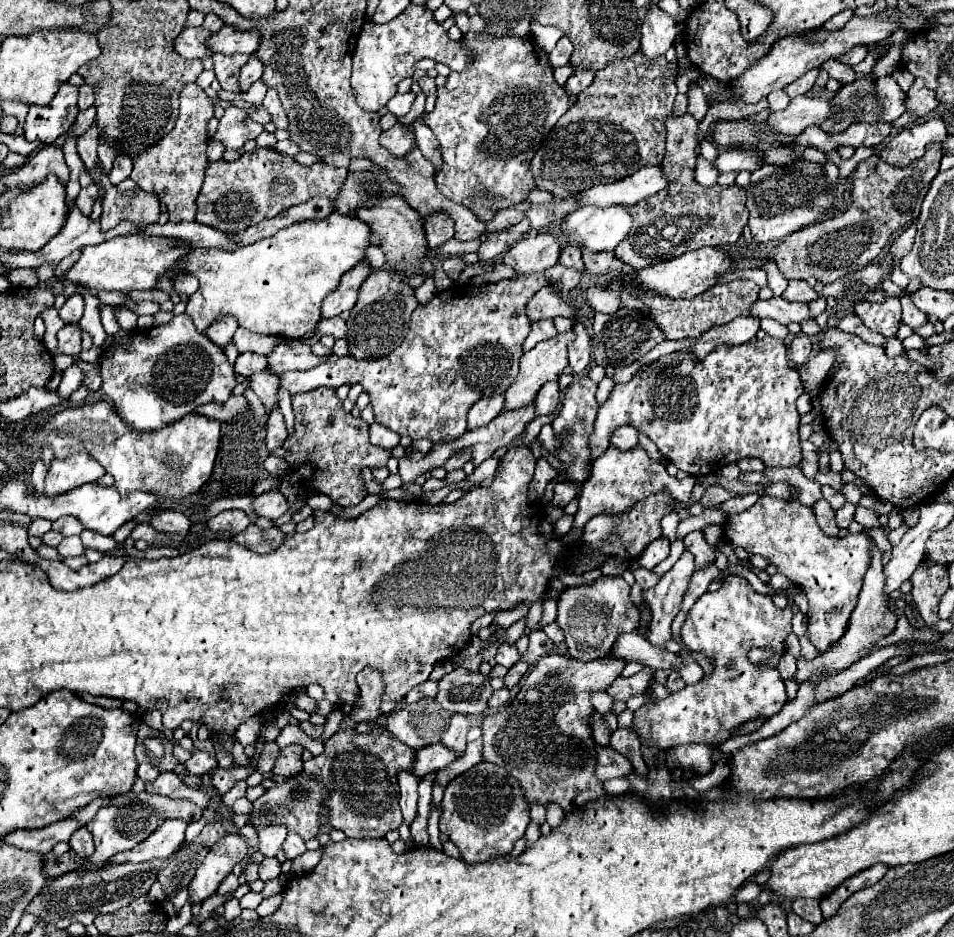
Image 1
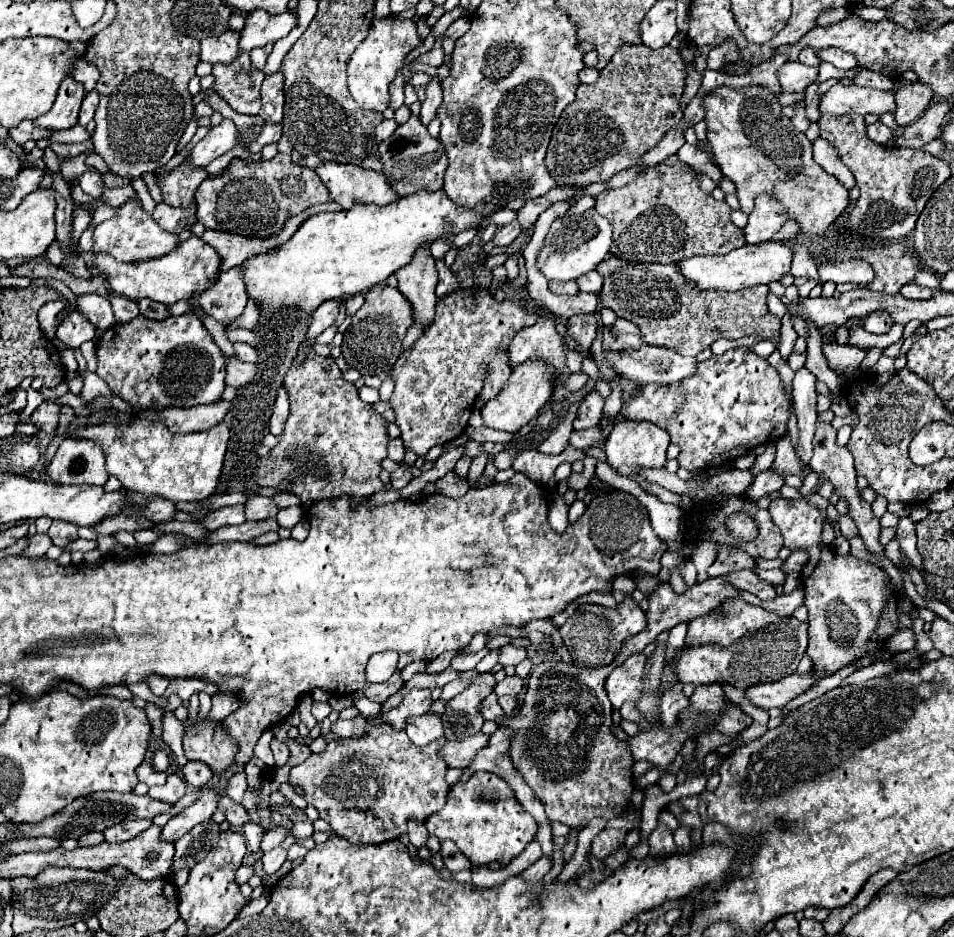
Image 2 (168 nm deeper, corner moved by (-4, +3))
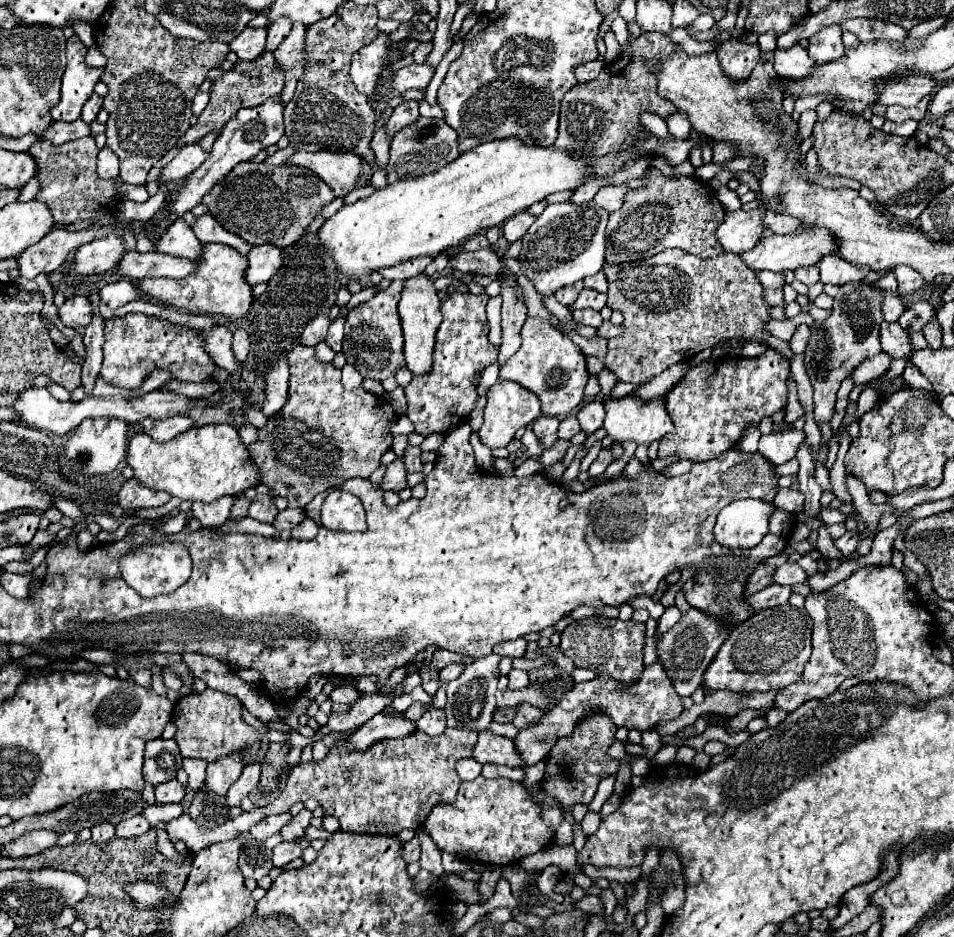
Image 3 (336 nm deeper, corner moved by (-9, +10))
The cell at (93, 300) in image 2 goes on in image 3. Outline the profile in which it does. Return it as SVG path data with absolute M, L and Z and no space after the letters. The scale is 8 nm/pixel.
M117 281L117 283L109 283L105 287L101 287L99 291L99 297L101 301L105 301L113 311L131 303L131 301L137 301L141 299L139 291L135 289L135 285L131 281Z

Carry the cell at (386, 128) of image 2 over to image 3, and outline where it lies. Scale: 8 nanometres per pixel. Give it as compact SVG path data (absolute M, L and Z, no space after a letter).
M379 129L375 131L371 149L373 149L373 155L375 155L377 167L385 169L387 167L387 161L389 161L389 141L387 141L387 135L383 131L379 131Z

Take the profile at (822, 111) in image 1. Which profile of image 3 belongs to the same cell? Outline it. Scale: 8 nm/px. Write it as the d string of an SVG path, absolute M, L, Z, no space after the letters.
M933 75L925 77L903 77L903 81L887 81L883 93L879 93L881 105L903 105L915 107L923 97L931 95L937 87Z

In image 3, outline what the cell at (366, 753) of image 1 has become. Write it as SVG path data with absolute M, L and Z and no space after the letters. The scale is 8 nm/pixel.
M447 727L445 733L431 737L423 731L415 731L413 735L407 735L403 739L387 739L387 741L379 741L379 745L371 745L371 749L367 749L365 753L339 753L339 743L335 747L331 747L331 751L327 753L327 757L321 763L303 763L291 769L289 779L285 789L281 791L283 795L279 795L271 805L267 807L259 807L253 809L249 813L241 813L235 819L225 821L223 825L215 827L215 829L205 829L201 825L197 825L189 815L181 815L179 819L173 819L167 823L167 831L169 837L175 839L183 839L187 849L197 853L217 841L227 841L227 839L235 839L241 833L247 833L255 823L259 823L261 819L269 817L269 815L281 815L287 813L291 809L291 805L295 805L297 801L307 801L309 797L317 799L325 811L325 815L333 815L341 821L341 831L349 831L349 833L371 833L371 835L397 835L401 829L419 829L429 813L429 809L433 809L437 803L451 803L455 801L457 789L459 789L459 777L455 771L455 763L459 759L471 757L471 751L477 743L477 735L475 731L467 731L467 729L457 729L457 727Z

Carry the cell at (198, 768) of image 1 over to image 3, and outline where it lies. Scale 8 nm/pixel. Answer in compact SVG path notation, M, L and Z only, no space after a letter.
M183 759L183 769L189 775L189 787L193 791L197 791L203 785L203 781L205 781L205 767L207 767L207 761Z

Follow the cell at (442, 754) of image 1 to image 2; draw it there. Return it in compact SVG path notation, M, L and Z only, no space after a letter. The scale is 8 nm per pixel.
M482 732L470 736L466 740L462 740L462 742L446 740L444 746L438 750L438 754L444 758L448 768L464 768L476 756L478 748L486 746L486 740L488 740L488 736L482 734Z

